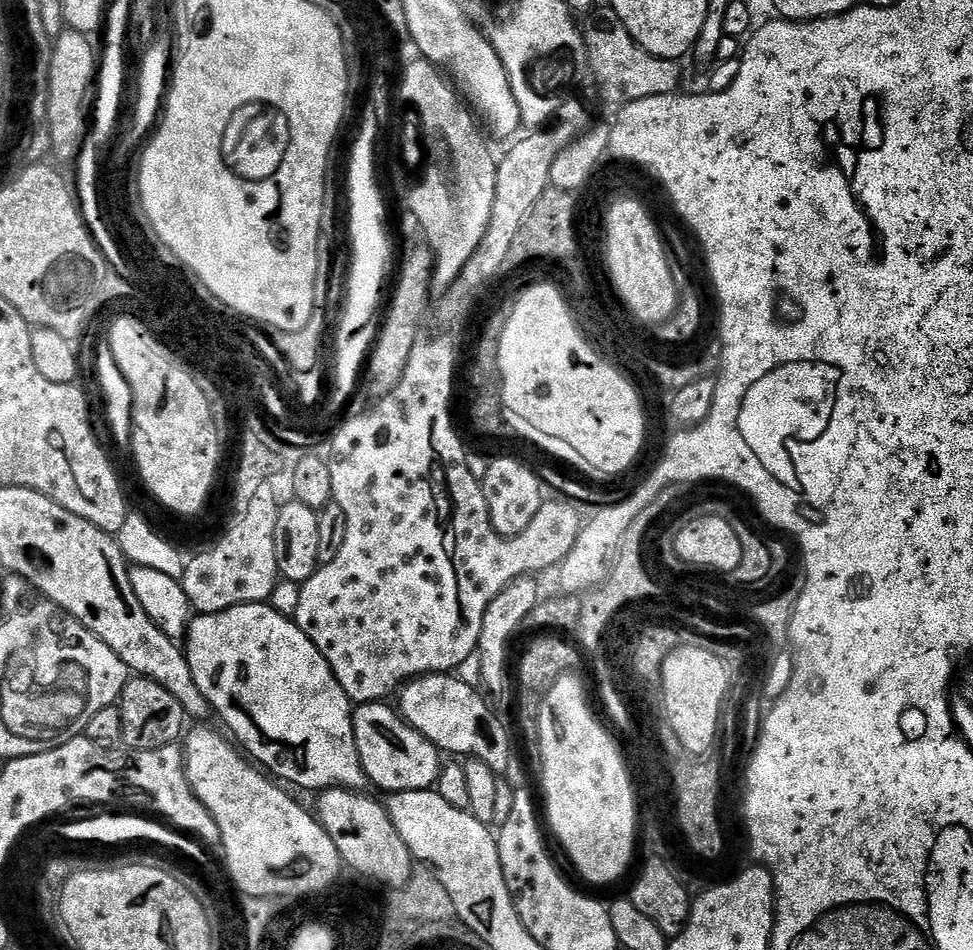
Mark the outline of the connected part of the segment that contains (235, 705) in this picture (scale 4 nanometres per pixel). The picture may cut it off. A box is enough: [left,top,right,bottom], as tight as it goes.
[186,602,370,794]

